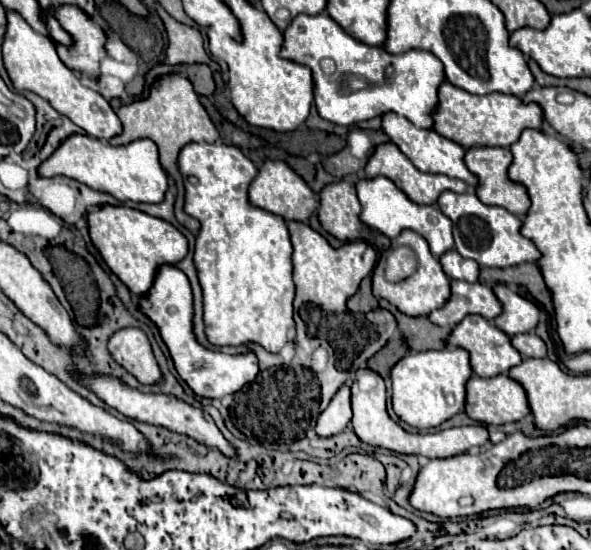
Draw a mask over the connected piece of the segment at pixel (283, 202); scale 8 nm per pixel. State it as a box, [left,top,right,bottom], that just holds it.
[248,160,318,222]

